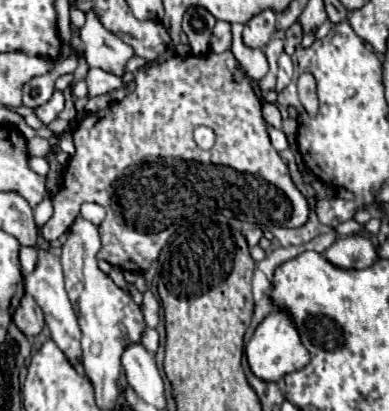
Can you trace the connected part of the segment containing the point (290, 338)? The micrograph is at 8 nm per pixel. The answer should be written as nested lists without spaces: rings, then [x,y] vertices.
[[[274,308],[256,328],[252,340],[246,346],[246,358],[252,372],[262,380],[280,380],[284,374],[304,368],[310,362],[310,354],[304,348],[300,334],[292,322],[292,316],[286,310]]]

